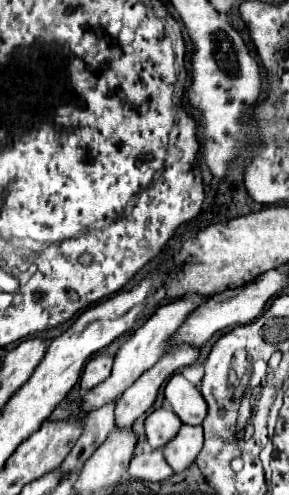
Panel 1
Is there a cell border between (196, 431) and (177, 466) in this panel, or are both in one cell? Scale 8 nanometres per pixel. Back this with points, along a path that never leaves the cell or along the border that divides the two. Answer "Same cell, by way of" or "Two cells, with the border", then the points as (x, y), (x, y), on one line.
Same cell, by way of (182, 453)

